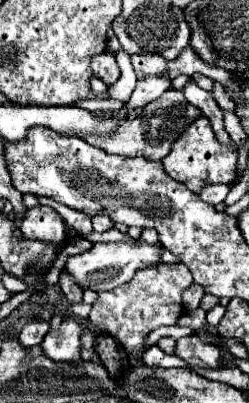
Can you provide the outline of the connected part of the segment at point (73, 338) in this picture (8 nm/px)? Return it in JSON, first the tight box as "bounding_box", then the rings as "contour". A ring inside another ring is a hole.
{"bounding_box":[41,317,81,363],"contour":[[[67,317],[57,329],[49,329],[45,335],[41,347],[43,353],[53,361],[67,361],[67,363],[79,363],[79,337],[81,337],[81,325]]]}

